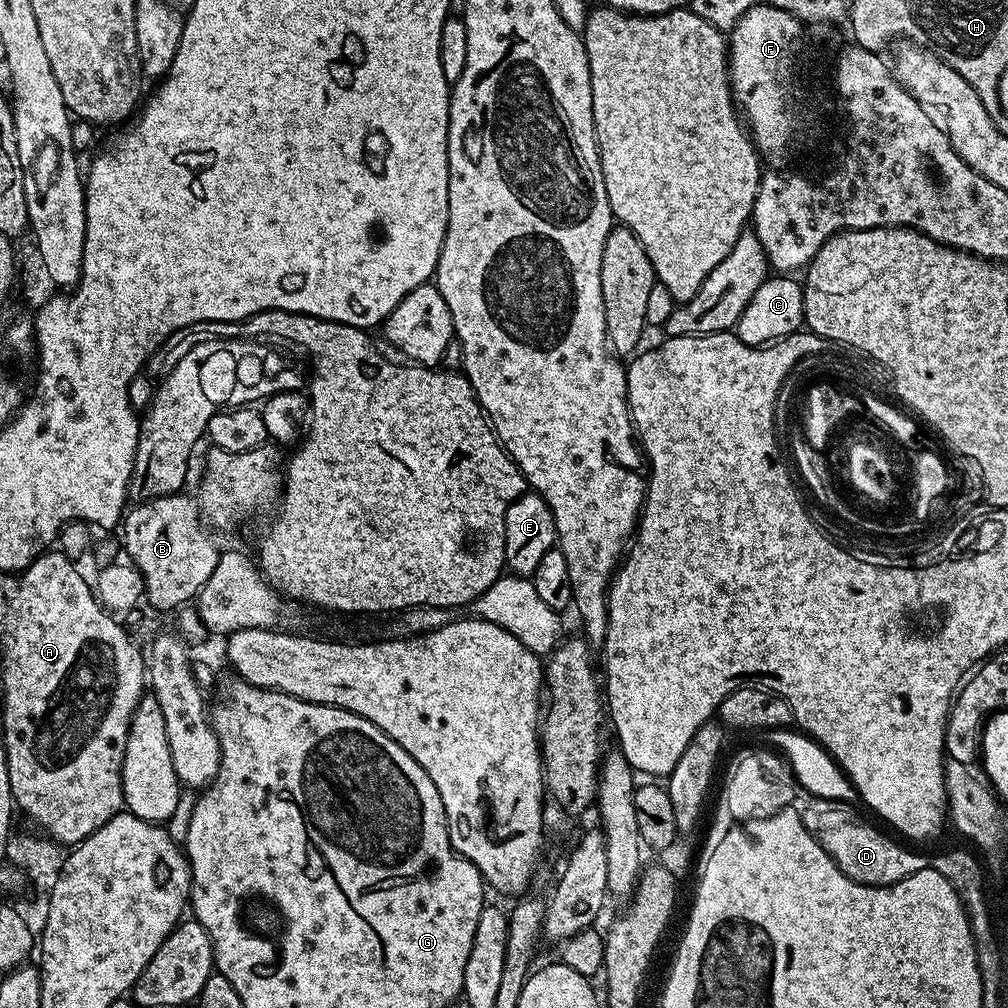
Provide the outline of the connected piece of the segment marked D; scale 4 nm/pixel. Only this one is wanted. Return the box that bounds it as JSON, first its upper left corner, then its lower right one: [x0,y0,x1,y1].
[794,794,926,888]

